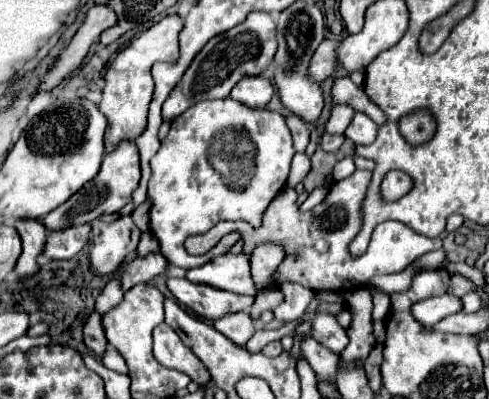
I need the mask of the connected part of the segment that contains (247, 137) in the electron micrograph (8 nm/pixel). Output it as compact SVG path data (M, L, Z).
M228 97L192 105L172 121L170 133L150 161L150 231L160 241L160 253L182 269L200 267L228 253L230 247L218 243L208 253L194 257L186 253L184 241L190 235L206 233L220 221L244 219L258 229L262 213L286 185L292 157L292 135L280 113L244 107Z

